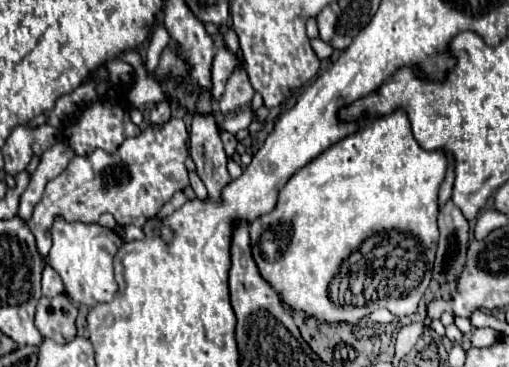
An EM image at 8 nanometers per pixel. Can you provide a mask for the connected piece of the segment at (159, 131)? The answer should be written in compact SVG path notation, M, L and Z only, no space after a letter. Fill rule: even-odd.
M171 118L159 128L149 126L139 136L127 138L115 154L95 150L87 158L75 156L63 174L47 182L43 200L35 206L35 212L27 224L35 236L43 266L47 264L47 252L51 248L49 230L57 216L63 216L69 222L93 224L103 212L111 212L117 224L133 224L141 228L163 208L165 202L171 200L177 190L183 190L189 184L185 168L187 154L189 132L181 118Z

